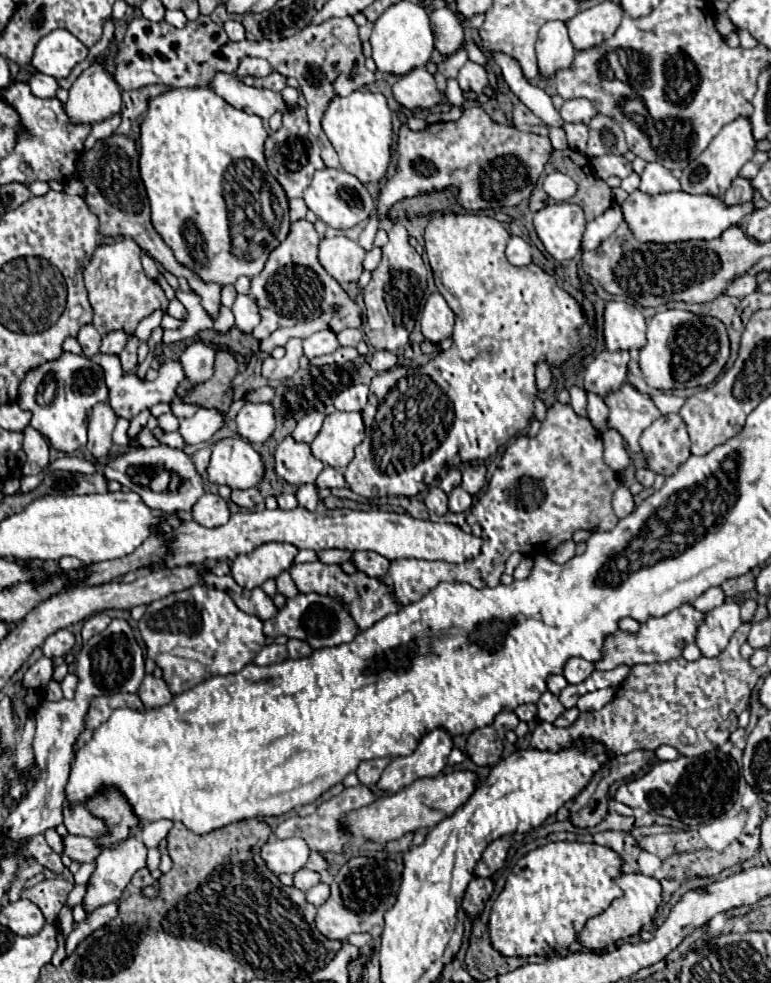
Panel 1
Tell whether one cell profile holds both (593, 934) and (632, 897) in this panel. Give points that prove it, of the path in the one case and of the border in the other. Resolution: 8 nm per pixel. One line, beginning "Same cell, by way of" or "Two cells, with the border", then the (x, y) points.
Same cell, by way of (611, 919)

